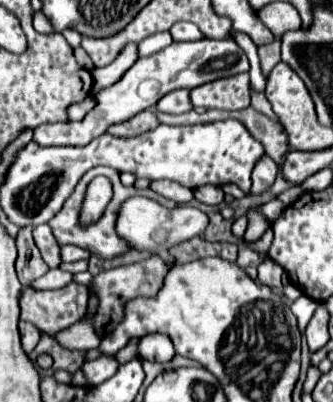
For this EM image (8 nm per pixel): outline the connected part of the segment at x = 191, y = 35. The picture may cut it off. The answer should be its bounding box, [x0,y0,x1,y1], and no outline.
[169,23,203,41]

